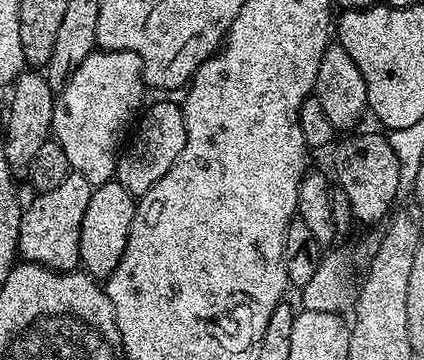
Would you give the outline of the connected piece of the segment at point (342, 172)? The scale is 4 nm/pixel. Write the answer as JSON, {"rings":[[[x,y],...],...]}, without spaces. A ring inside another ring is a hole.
{"rings":[[[382,131],[379,132],[363,132],[360,136],[349,137],[348,140],[340,139],[334,145],[334,148],[336,147],[334,179],[338,187],[343,188],[345,194],[349,194],[351,209],[360,225],[371,224],[374,220],[381,219],[383,215],[386,217],[392,211],[391,203],[399,196],[401,170],[397,154],[393,154],[390,139]]]}

